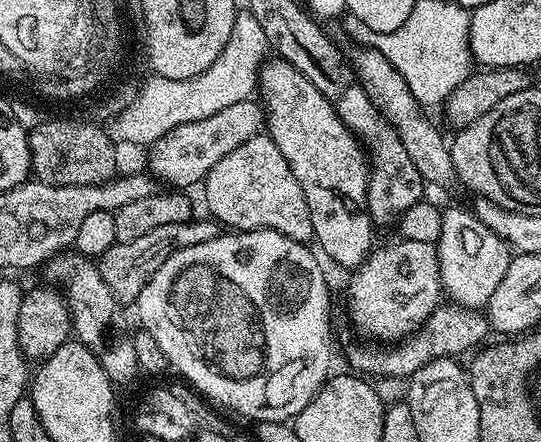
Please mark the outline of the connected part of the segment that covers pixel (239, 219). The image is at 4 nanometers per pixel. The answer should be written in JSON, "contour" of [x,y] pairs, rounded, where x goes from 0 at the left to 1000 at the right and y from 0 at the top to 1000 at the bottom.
{"contour":[[[466,303],[425,339],[383,387],[373,425],[383,471],[392,480],[384,482],[407,509],[421,507],[427,514],[421,518],[503,516],[536,543],[567,548],[577,541],[575,486],[564,439],[556,439],[556,421],[549,421],[534,367],[527,367],[499,305]]]}

